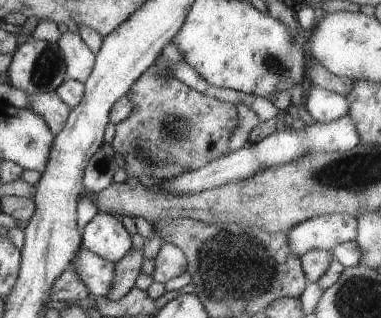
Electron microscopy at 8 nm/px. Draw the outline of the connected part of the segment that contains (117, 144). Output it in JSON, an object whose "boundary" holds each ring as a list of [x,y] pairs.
{"boundary":[[[155,65],[143,72],[126,96],[133,104],[133,112],[117,125],[115,138],[110,143],[115,153],[133,154],[143,144],[143,148],[149,148],[155,164],[162,165],[165,161],[187,171],[202,168],[209,160],[229,154],[229,139],[239,124],[235,104],[201,94],[181,80],[165,80]]]}

